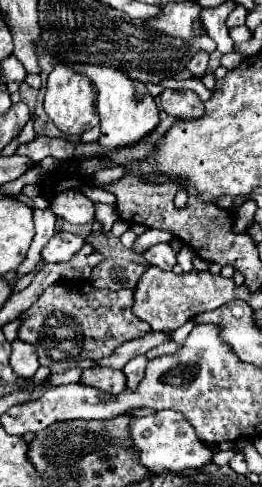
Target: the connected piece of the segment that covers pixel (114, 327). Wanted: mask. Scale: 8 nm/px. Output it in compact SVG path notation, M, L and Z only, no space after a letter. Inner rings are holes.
M88 281L54 283L28 311L24 311L26 319L22 323L22 329L18 331L18 337L26 343L36 345L40 365L48 367L50 373L62 373L48 377L52 387L78 383L80 371L72 367L78 367L88 359L98 361L102 357L108 357L124 341L144 337L144 333L152 331L146 321L140 321L132 313L132 301L134 289L94 289Z

